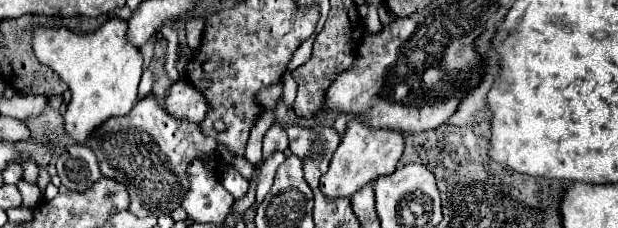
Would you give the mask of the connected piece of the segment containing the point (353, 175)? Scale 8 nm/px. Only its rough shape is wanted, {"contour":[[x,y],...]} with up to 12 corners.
{"contour":[[359,119],[333,153],[319,189],[351,199],[391,175],[403,135],[367,131]]}

